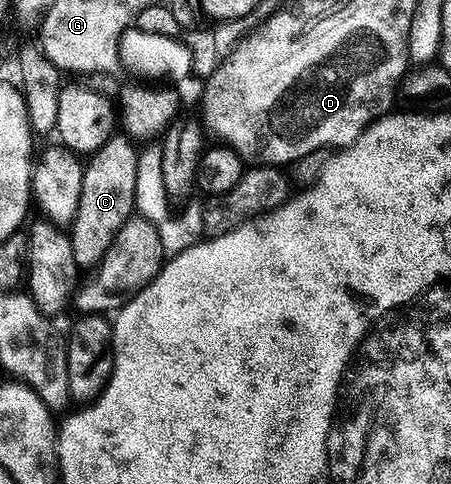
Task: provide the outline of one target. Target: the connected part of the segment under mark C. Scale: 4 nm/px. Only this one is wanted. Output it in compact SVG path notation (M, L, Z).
M125 134L110 136L100 150L89 153L82 169L80 206L68 230L79 269L97 269L108 254L116 234L120 234L124 222L135 215L138 155L135 141Z

